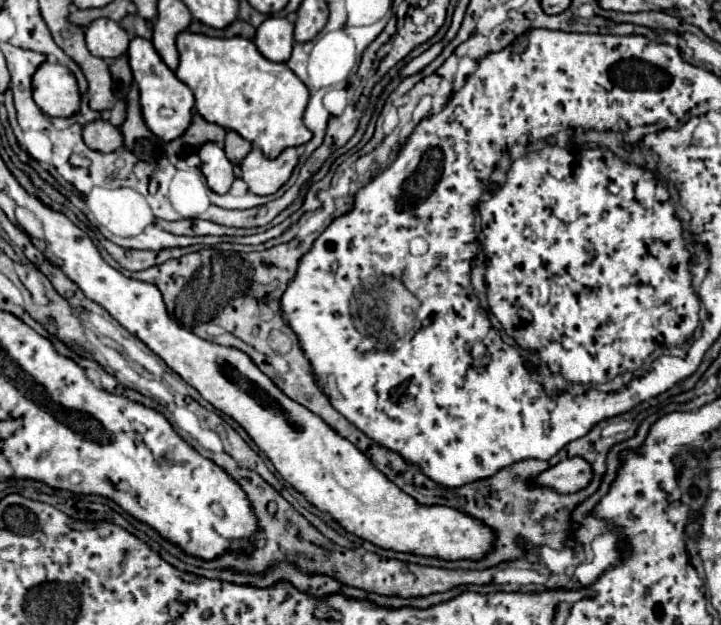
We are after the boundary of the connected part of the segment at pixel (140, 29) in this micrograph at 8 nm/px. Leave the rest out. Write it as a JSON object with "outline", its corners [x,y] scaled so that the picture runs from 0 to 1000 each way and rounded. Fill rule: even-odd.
{"outline":[[[175,24],[166,40],[175,46],[175,53],[180,59],[200,59],[200,62],[208,62],[211,59],[211,40],[197,30],[194,24]]]}

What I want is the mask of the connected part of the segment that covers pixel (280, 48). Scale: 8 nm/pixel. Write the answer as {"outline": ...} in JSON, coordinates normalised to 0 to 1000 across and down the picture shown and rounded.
{"outline":[[[372,27],[358,43],[352,69],[369,94],[397,101],[408,75],[408,40],[394,27]]]}

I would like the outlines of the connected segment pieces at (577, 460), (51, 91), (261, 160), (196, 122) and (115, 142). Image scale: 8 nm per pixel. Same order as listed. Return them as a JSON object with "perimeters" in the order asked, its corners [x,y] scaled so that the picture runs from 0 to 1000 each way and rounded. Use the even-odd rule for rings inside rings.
{"perimeters":[[[[793,731],[777,738],[771,747],[749,757],[743,763],[746,776],[760,776],[774,789],[799,789],[816,779],[821,770],[821,744],[807,731]]],[[[61,98],[44,123],[47,165],[69,187],[97,187],[111,171],[105,123],[83,101]]],[[[350,235],[333,264],[336,290],[352,312],[377,312],[402,286],[411,261],[413,245],[408,235],[394,238],[383,254],[369,254],[361,238]]],[[[272,181],[266,190],[266,200],[252,216],[252,226],[258,232],[266,232],[266,235],[280,235],[283,229],[291,229],[291,226],[311,229],[311,216],[313,216],[313,210],[305,200],[288,197]]],[[[141,190],[122,197],[119,206],[114,203],[114,219],[128,242],[141,242],[141,245],[155,245],[172,232],[166,219],[166,206]]]]}

